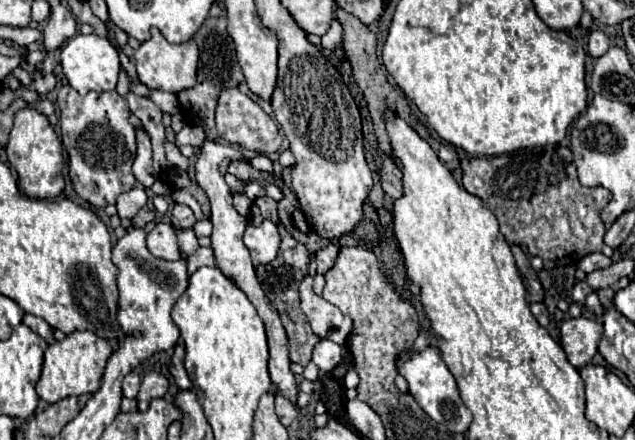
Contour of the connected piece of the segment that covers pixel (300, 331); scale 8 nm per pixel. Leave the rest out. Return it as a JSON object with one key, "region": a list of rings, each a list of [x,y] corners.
{"region":[[[278,221],[278,229],[280,229],[280,237],[282,237],[282,251],[272,263],[268,263],[264,267],[258,267],[256,275],[258,275],[258,281],[260,281],[266,297],[272,301],[272,305],[280,313],[280,319],[282,319],[284,329],[286,329],[288,339],[290,339],[290,359],[304,367],[304,365],[310,363],[312,349],[320,341],[320,337],[314,335],[314,331],[310,329],[310,323],[308,323],[306,315],[300,311],[300,299],[298,299],[298,285],[308,275],[308,261],[310,259],[308,259],[306,247],[300,245],[280,221]]]}

